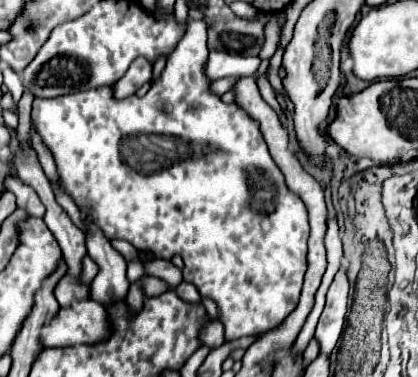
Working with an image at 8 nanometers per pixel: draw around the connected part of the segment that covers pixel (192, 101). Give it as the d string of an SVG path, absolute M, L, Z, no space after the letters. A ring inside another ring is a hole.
M187 20L187 30L185 36L179 40L179 44L175 46L175 50L169 54L167 58L167 66L161 72L161 76L157 80L153 80L149 92L145 96L129 96L129 98L115 98L113 96L113 86L101 86L95 90L85 90L85 92L75 92L75 94L67 94L67 96L57 96L57 98L39 98L33 100L33 112L31 112L31 120L35 124L37 134L41 136L43 144L51 150L53 160L57 164L57 174L59 174L59 186L65 188L65 192L73 198L73 202L77 204L77 208L81 212L85 212L99 230L103 230L103 234L113 240L127 240L131 242L139 252L151 252L155 258L161 260L171 260L175 254L179 254L183 258L183 278L185 282L191 282L201 298L211 298L217 308L219 308L219 322L225 328L225 340L237 340L241 336L251 336L251 334L261 334L271 330L273 326L277 328L295 308L299 302L299 294L301 294L301 286L303 286L303 276L307 272L307 238L309 238L309 220L307 220L307 208L301 202L301 198L297 194L293 194L287 184L285 178L279 170L279 166L273 162L263 134L259 130L259 124L253 122L253 118L241 110L241 106L237 104L225 104L221 100L221 96L211 92L211 80L205 74L205 64L207 64L207 56L209 50L205 46L205 24L201 20ZM159 100L169 100L173 104L173 112L163 112L157 108ZM249 168L257 168L257 170L265 170L265 174L269 174L273 178L273 182L277 182L276 206L273 214L253 214L253 210L249 210L249 188L245 182L245 170Z

